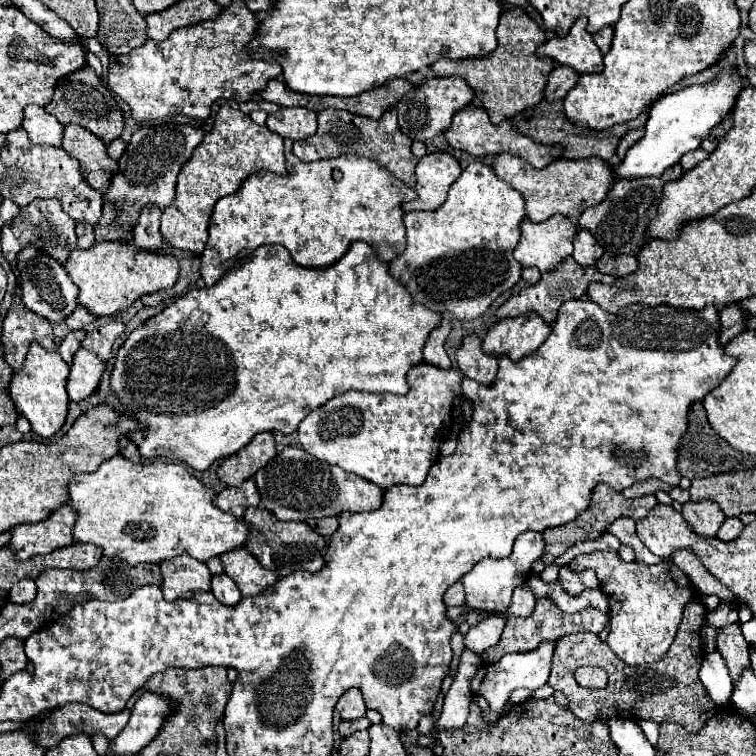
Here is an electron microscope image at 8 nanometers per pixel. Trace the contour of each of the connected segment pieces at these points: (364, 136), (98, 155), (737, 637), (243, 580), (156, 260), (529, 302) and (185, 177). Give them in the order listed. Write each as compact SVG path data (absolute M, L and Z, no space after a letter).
M327 108L319 112L317 120L319 120L319 128L315 136L311 136L307 142L305 140L293 142L295 156L299 156L305 162L311 162L311 160L321 160L321 158L335 158L341 154L359 154L359 156L367 156L379 162L407 186L415 186L417 182L415 166L419 158L415 158L411 152L411 138L399 130L395 108L389 108L381 120L371 120L371 118L363 118L345 110Z
M65 126L63 150L79 162L81 176L93 190L101 194L109 190L111 176L117 174L119 164L107 154L107 146L95 134L89 134L79 126Z
M727 624L719 630L719 650L721 650L723 658L727 660L727 668L729 668L733 682L737 682L741 676L741 670L751 664L749 662L749 644L741 634L739 624Z
M245 548L231 550L229 554L221 554L221 562L225 574L233 578L233 582L239 586L243 596L257 596L279 580L279 576L273 570L265 570Z
M97 242L89 250L75 250L65 264L71 280L79 286L79 304L95 316L125 312L137 298L171 288L179 278L179 260L157 250L139 250L133 244Z
M569 256L569 258L565 258L565 260L561 262L561 266L555 266L555 268L551 268L549 272L545 272L537 284L527 286L527 288L521 288L519 292L515 292L515 294L495 312L495 322L503 320L503 318L517 318L517 316L525 316L525 314L537 314L537 316L541 316L547 324L551 324L551 322L555 322L555 318L557 318L559 306L561 306L563 302L567 302L567 300L577 300L577 298L585 296L591 282L613 284L613 282L615 282L615 276L601 274L595 266L589 266L589 268L577 266L577 262L573 262L573 258Z
M223 106L217 112L213 130L205 134L203 142L193 150L191 158L181 168L177 180L177 196L169 208L161 214L161 234L163 238L179 248L201 254L209 238L209 218L213 206L219 198L229 196L241 188L241 182L259 170L271 170L275 174L285 174L283 138L269 132L267 126L255 124L247 114L231 106Z

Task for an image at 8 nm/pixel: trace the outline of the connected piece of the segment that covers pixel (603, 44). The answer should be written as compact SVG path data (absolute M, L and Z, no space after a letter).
M605 26L601 32L593 34L593 40L599 46L601 54L607 54L611 48L611 40L613 40L613 26Z

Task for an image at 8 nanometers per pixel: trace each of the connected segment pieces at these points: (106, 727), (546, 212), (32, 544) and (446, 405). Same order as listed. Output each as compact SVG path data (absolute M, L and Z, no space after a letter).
M65 704L51 712L51 718L41 722L27 722L25 728L33 732L35 742L45 748L57 746L63 738L85 732L93 736L95 732L103 732L109 740L113 740L127 724L129 710L121 710L115 714L101 714L87 704Z
M499 154L493 160L495 174L509 182L517 192L523 194L525 206L527 206L527 218L533 222L541 222L551 218L553 214L563 214L571 222L577 224L583 210L597 206L607 198L607 192L611 184L615 182L611 166L601 158L585 158L585 160L563 160L557 158L549 166L537 170L529 166L525 160L509 154Z
M69 504L61 506L49 518L35 524L19 524L13 528L11 548L15 550L19 560L33 558L37 554L49 554L57 548L65 548L75 544L73 526L77 522L77 510Z
M421 362L407 374L409 392L404 396L346 392L331 398L321 410L301 420L297 434L301 448L319 460L357 474L379 488L395 484L419 486L439 458L439 446L449 436L453 398L461 394L461 378L455 368L437 370Z

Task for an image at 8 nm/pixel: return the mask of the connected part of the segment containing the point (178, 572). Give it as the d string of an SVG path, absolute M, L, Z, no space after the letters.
M181 554L169 562L161 562L165 582L161 586L167 600L193 598L195 592L211 590L211 572L205 562L197 562L189 554Z

